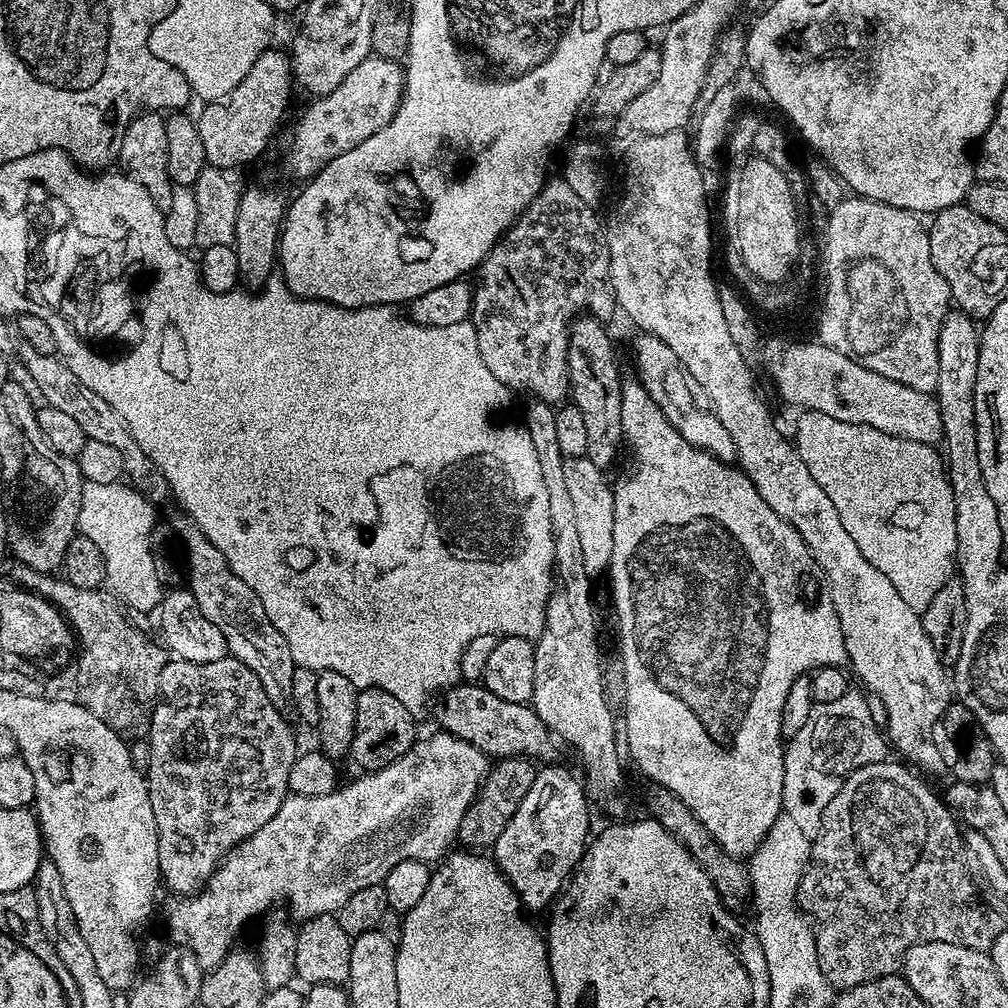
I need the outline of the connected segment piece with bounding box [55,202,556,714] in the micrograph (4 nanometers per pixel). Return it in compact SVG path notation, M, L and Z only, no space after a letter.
M146 202L142 206L142 218L138 218L138 224L132 226L134 234L138 234L140 240L144 240L144 251L149 255L150 264L158 273L158 283L156 283L156 296L148 300L148 336L144 336L144 344L140 344L138 350L130 350L127 354L120 354L113 358L111 355L94 350L85 350L76 344L76 336L72 336L71 326L58 328L56 335L56 351L59 352L61 360L72 360L72 373L80 380L81 384L86 385L90 390L96 392L111 408L119 414L126 422L126 426L134 434L134 442L146 450L146 454L162 470L162 474L168 483L168 490L171 499L177 500L181 504L183 515L189 516L222 550L222 558L246 582L246 586L256 596L256 601L262 606L266 618L286 638L286 646L290 646L290 654L294 658L297 668L308 668L314 673L337 672L342 674L358 690L365 688L380 688L388 695L392 695L403 706L409 708L413 713L419 713L419 708L431 698L432 695L443 693L453 687L460 676L460 659L466 650L475 640L491 637L493 634L505 636L521 636L523 640L535 641L544 630L546 622L546 602L550 598L552 589L552 578L556 566L556 551L554 550L554 538L552 537L552 527L550 526L550 502L546 499L546 485L542 482L542 474L538 467L538 453L534 450L534 442L530 442L530 434L527 428L523 427L519 419L511 420L508 417L508 396L509 389L504 387L490 370L486 370L486 362L482 362L482 354L478 354L478 342L476 341L476 331L471 322L458 325L451 325L446 328L433 328L425 324L417 323L412 318L403 320L396 316L397 309L392 306L381 306L378 308L339 308L336 304L321 304L318 300L301 300L295 296L283 279L273 278L265 282L259 289L257 296L251 296L248 292L237 290L226 294L214 294L206 290L206 286L200 281L200 269L194 263L191 255L179 252L174 246L170 246L166 238L166 226L164 225L164 213L158 205L150 206Z

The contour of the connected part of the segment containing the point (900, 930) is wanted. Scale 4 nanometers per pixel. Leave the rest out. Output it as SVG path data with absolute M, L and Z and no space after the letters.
M881 762L866 765L860 771L852 773L842 786L842 790L838 790L838 794L834 794L834 802L830 802L830 806L826 806L824 811L820 834L815 837L812 844L812 855L808 857L808 866L804 870L804 877L796 895L797 905L812 929L814 946L818 950L818 966L822 970L825 982L836 990L853 988L855 984L874 982L883 976L897 975L904 963L904 955L916 944L942 942L953 944L958 948L968 948L974 952L988 952L998 931L997 917L986 907L972 872L966 867L962 856L962 861L960 861L960 856L956 853L959 848L961 851L962 840L960 844L961 829L958 827L953 813L941 799L939 801L914 776L916 774L913 771L905 767L903 763L900 763L901 765L892 763Z

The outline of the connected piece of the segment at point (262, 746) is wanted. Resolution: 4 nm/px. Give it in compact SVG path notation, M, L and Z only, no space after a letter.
M231 654L223 660L210 664L195 664L175 658L165 663L160 675L160 695L156 697L156 703L152 706L152 721L148 727L146 743L148 743L148 768L146 767L146 779L148 782L148 797L150 798L150 810L154 810L154 822L158 830L158 866L163 887L169 888L180 898L187 898L203 889L211 876L216 873L225 856L237 848L246 837L253 836L274 814L278 814L278 806L290 795L288 783L290 782L290 766L294 766L298 755L296 748L296 736L292 733L290 725L284 721L285 713L270 702L266 690L262 690L262 682L250 671L247 665L235 660Z

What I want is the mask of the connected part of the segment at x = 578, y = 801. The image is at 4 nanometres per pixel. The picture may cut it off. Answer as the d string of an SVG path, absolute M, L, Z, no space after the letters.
M556 766L537 771L534 786L522 798L522 806L514 810L506 830L502 830L502 838L490 849L496 867L508 879L525 913L540 912L544 907L545 911L559 897L590 843L590 801L584 785L570 773L552 767Z

